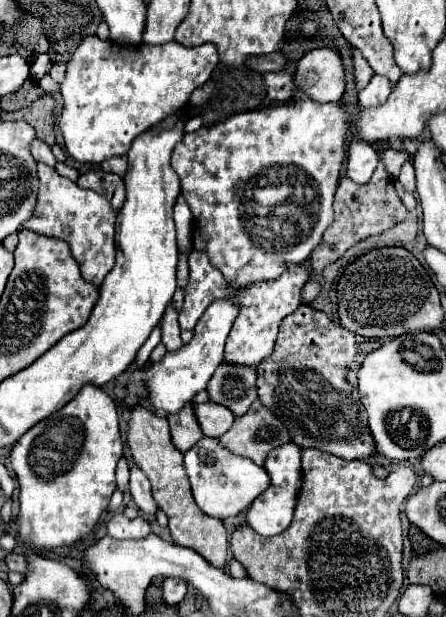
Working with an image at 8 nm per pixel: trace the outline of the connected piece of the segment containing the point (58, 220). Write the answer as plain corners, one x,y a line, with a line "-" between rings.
38,161
36,163
38,173
38,203
28,221
20,225
20,229
30,229
34,233
62,239
70,245
70,251
74,259
80,265
82,277
90,281
92,285
100,287
106,273
112,271
116,263
116,243
114,243
114,221
116,221
116,209
108,203
104,195
98,195
92,189
82,189
74,181
62,177
56,173
54,167

